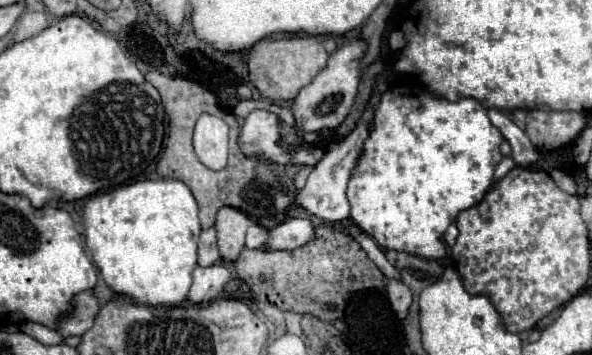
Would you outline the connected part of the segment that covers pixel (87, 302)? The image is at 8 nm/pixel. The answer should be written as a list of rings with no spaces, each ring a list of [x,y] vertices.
[[[83,292],[79,296],[75,296],[75,312],[71,314],[71,318],[65,318],[59,324],[59,332],[63,336],[83,336],[95,322],[95,314],[99,314],[101,304],[95,298],[93,292]]]

